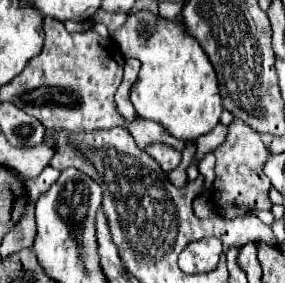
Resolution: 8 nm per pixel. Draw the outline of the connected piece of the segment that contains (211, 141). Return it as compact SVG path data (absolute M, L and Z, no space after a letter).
M219 123L211 133L207 133L207 135L203 135L203 137L199 137L199 143L197 143L199 159L203 159L203 155L205 155L205 153L215 151L215 149L223 143L223 139L227 137L227 129L229 129L227 125Z

